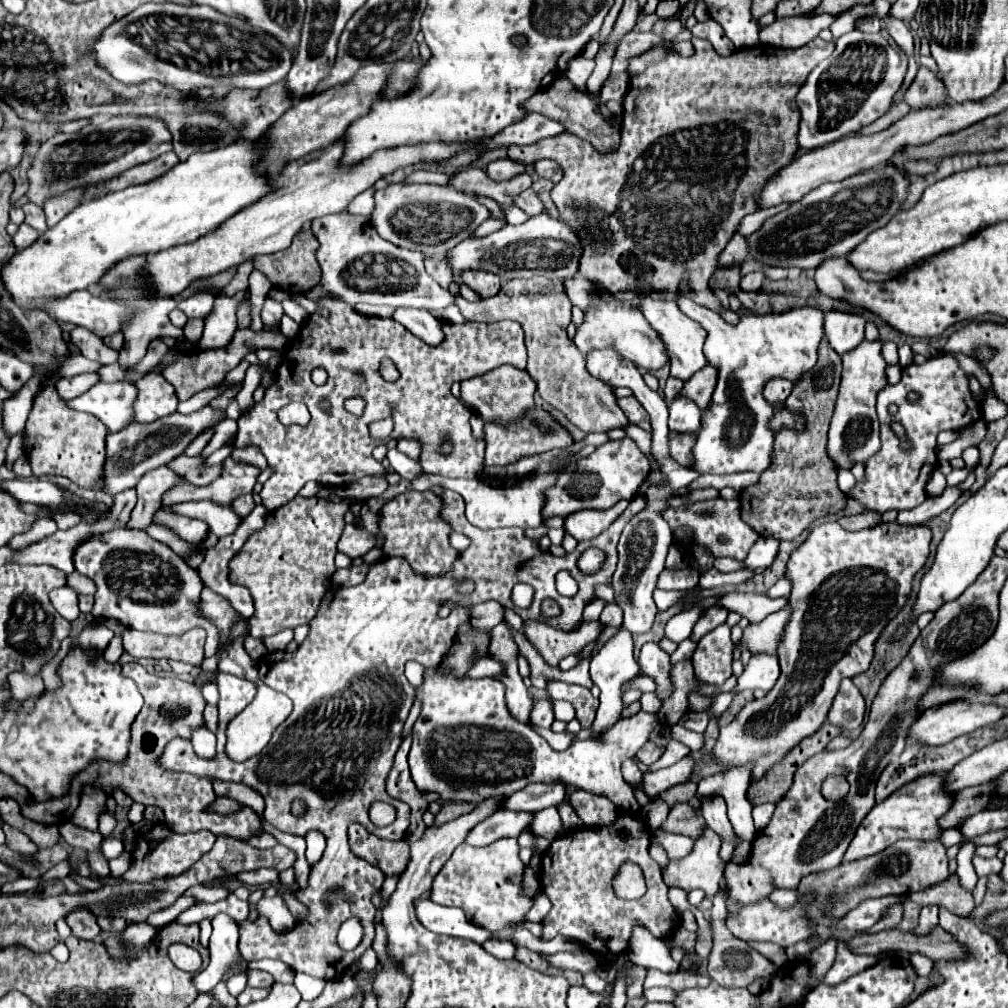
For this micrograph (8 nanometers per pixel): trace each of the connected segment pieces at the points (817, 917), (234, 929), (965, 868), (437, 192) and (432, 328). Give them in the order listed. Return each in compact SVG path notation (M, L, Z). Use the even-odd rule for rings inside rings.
M898 840L884 852L862 858L856 862L840 864L832 870L814 872L800 880L798 892L800 896L806 892L818 892L818 900L808 908L808 916L818 926L830 926L838 918L842 918L846 912L856 908L862 900L868 898L880 898L880 896L902 896L902 894L914 894L918 890L930 888L950 876L948 870L948 856L946 848L940 842L924 842L924 840Z
M218 914L212 920L214 932L210 936L210 954L216 954L216 958L210 958L208 968L198 972L194 984L198 992L210 992L230 968L242 966L242 956L238 952L238 922L226 914Z
M964 842L960 844L960 852L958 852L958 878L960 878L960 886L966 888L966 890L972 890L978 882L978 876L974 872L974 866L972 866L972 856L974 856L974 850L976 846L972 842Z
M388 184L384 190L374 194L374 202L376 206L370 222L374 224L378 236L396 246L418 250L426 256L444 256L490 216L488 208L482 206L476 196L438 184Z
M398 308L394 310L392 318L400 322L404 328L408 328L414 336L420 336L426 344L440 344L444 334L440 330L438 318L434 318L428 310L416 310L416 308Z

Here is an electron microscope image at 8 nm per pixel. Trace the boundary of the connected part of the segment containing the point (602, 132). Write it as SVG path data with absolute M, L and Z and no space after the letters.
M566 76L558 78L554 84L550 84L546 88L540 88L530 100L526 100L524 108L526 108L526 112L540 112L554 120L560 120L568 128L568 132L580 136L582 140L588 140L594 148L598 148L598 152L614 152L620 144L620 130L608 126L602 118L602 112L590 100L590 96L586 92L574 92L574 88L570 88L570 80L566 80Z

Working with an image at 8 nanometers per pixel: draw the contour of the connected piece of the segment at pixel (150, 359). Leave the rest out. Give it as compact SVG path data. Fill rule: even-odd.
M161 338L153 340L149 344L144 358L134 368L134 371L148 372L152 367L160 363L169 349L169 346Z

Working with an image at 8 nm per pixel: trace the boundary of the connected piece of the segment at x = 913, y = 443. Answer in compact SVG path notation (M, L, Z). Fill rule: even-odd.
M936 356L936 358L930 358L926 360L924 364L910 364L902 370L902 380L898 384L886 384L886 388L882 388L878 392L878 402L876 402L876 410L878 410L878 420L880 420L880 440L882 440L882 446L880 450L870 458L866 460L864 464L864 480L862 482L856 482L856 486L852 490L846 492L848 498L854 498L858 500L860 504L864 504L866 510L876 510L876 512L886 512L886 510L910 510L918 504L922 504L926 500L926 482L928 478L932 476L932 472L936 470L936 436L940 430L960 430L960 428L966 428L970 424L974 424L978 418L980 418L980 406L978 402L972 400L972 394L970 394L970 388L968 388L968 378L964 374L964 370L958 366L958 362L952 358L952 356ZM914 392L918 394L918 400L916 402L910 402L908 400L908 394ZM896 402L900 406L898 414L892 416L888 412L888 404ZM892 422L900 422L904 426L904 432L906 432L906 440L910 442L910 448L904 450L902 448L902 442L900 438L894 434L894 430L890 428Z

